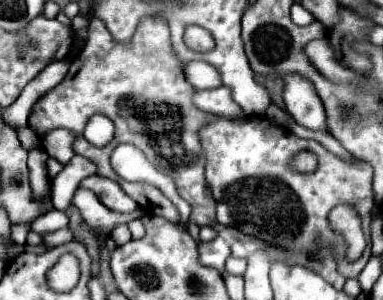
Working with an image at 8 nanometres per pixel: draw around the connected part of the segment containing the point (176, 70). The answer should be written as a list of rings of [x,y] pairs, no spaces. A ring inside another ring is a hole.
[[[145,16],[137,26],[131,44],[115,44],[103,22],[93,18],[89,20],[89,38],[85,42],[85,50],[71,64],[67,78],[43,98],[39,98],[39,102],[35,102],[29,116],[29,126],[37,134],[49,132],[53,128],[67,128],[75,132],[77,154],[97,164],[99,176],[115,180],[141,208],[151,208],[151,214],[163,216],[169,222],[179,222],[177,208],[167,202],[167,198],[163,198],[155,186],[127,182],[113,172],[109,164],[113,148],[121,142],[137,146],[151,164],[175,180],[179,196],[193,208],[191,220],[199,226],[211,226],[215,222],[215,200],[205,184],[205,158],[201,154],[197,132],[201,124],[215,116],[199,112],[193,106],[191,96],[195,90],[189,86],[189,82],[185,82],[181,66],[183,64],[171,54],[169,24],[163,16]],[[93,114],[103,114],[115,124],[115,136],[103,148],[95,148],[83,138],[83,128]]]

